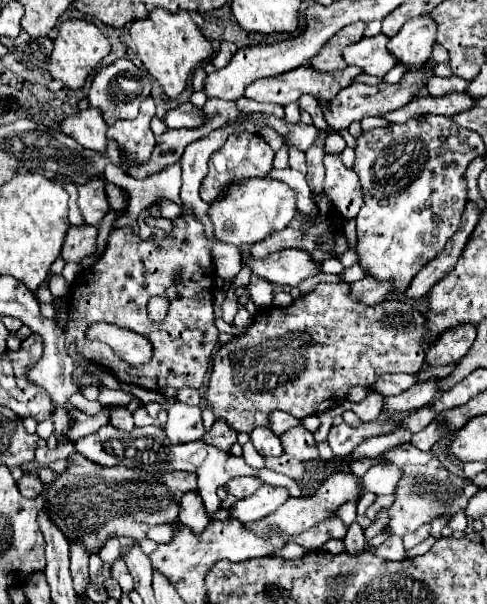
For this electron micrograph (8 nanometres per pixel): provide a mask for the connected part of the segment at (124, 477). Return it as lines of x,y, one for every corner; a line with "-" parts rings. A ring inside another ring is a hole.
74,452
68,458
68,468
48,484
42,496
50,520
54,520
64,536
68,540
82,540
86,550
96,554
112,536
142,540
148,528
176,520
180,498
186,490
196,490
196,480
190,472
146,472
126,466
108,468

